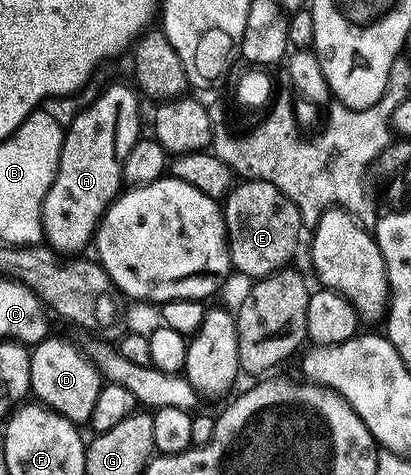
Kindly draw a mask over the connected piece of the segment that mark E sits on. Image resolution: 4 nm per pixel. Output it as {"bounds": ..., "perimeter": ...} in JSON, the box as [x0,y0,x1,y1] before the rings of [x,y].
{"bounds":[223,179,303,281],"perimeter":[[[247,179],[238,182],[233,190],[225,196],[223,200],[223,210],[225,212],[225,228],[229,233],[229,261],[234,272],[242,271],[245,275],[250,275],[250,280],[256,281],[264,279],[267,275],[274,275],[276,271],[288,268],[293,259],[293,254],[297,251],[297,242],[301,239],[303,228],[299,209],[283,192],[275,189],[267,181],[258,179]]]}

